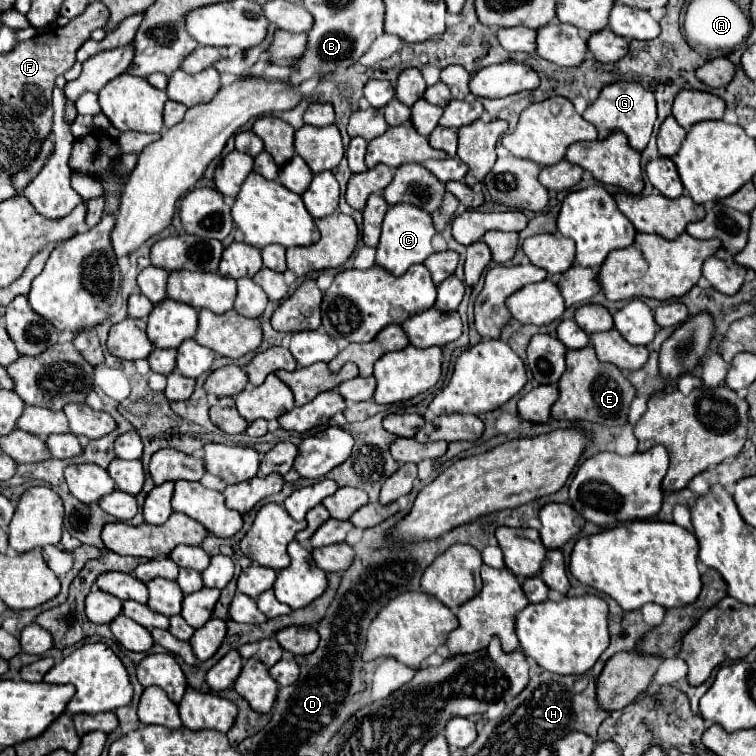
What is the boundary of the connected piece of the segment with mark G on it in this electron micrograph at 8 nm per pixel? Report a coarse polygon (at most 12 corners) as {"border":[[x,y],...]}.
{"border":[[612,83],[582,115],[598,139],[614,131],[642,151],[656,121],[654,95]]}

